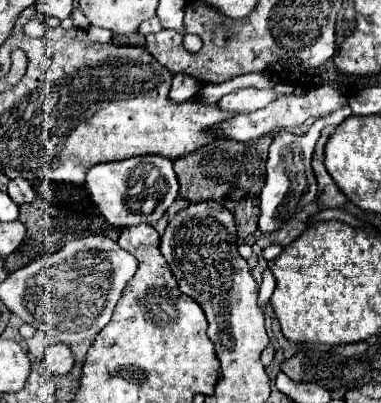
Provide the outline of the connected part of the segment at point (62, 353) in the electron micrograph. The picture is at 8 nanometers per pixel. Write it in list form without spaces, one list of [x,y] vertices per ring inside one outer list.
[[[54,344],[46,348],[42,364],[52,376],[66,376],[74,366],[74,356],[66,344]]]

